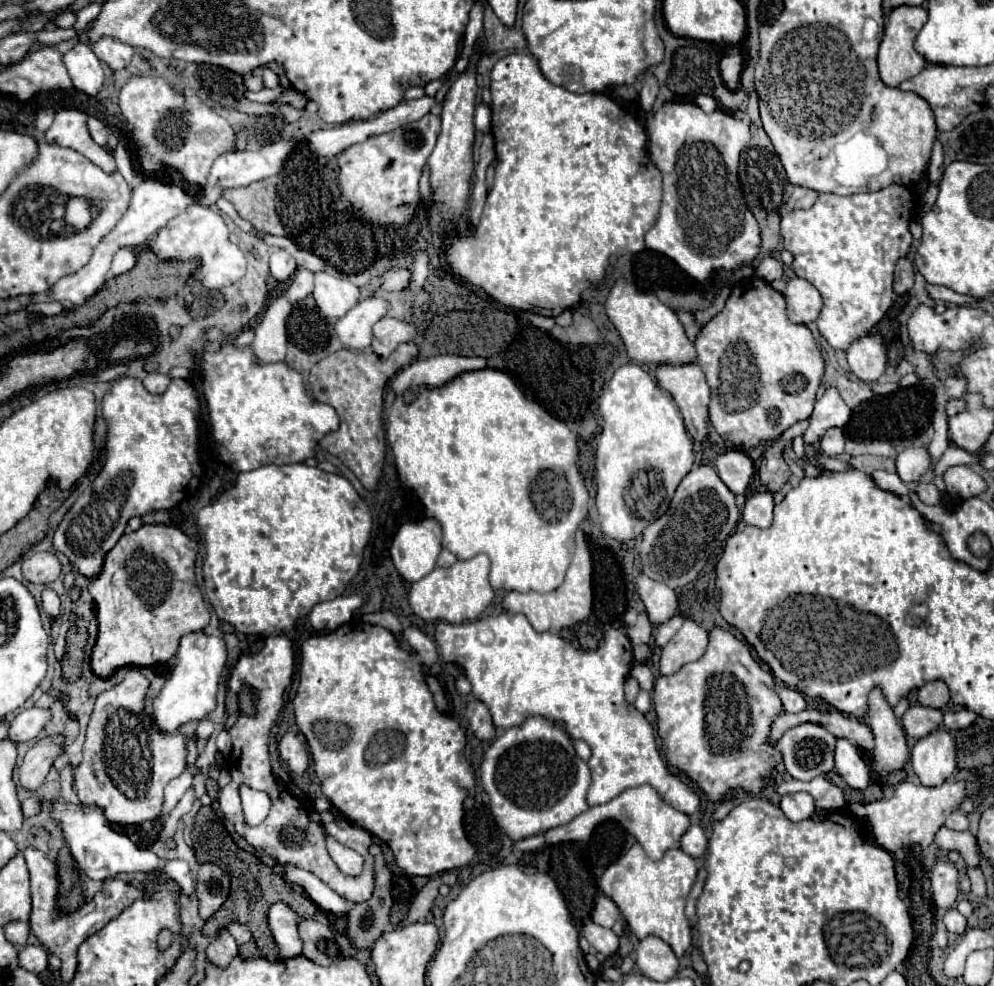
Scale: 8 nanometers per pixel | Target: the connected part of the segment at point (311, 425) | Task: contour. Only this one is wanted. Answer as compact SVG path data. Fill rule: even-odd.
M211 327L205 335L203 347L203 399L209 413L213 443L219 455L219 461L231 467L235 473L251 471L267 463L285 465L285 463L303 463L309 457L315 457L317 443L327 435L339 429L339 415L327 403L313 399L305 391L305 383L299 371L289 367L283 361L259 365L253 355L251 345L239 347L229 339L221 329Z

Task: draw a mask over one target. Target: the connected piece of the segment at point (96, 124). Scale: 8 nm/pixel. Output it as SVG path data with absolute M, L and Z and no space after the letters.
M89 117L89 119L87 119L87 127L89 127L89 133L91 133L93 141L95 141L97 145L105 147L105 145L107 145L107 127L105 127L99 119L95 119L95 117Z

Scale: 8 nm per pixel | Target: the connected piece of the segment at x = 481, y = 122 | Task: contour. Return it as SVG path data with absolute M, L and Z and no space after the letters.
M481 103L477 107L477 111L475 111L475 127L481 133L489 133L491 131L491 109L485 103Z

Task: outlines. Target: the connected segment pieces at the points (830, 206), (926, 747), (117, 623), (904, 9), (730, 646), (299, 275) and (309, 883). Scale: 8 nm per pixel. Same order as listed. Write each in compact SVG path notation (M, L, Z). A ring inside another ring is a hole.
M893 183L875 193L851 197L823 193L813 207L783 215L781 237L793 255L791 269L821 293L823 309L817 327L833 351L847 351L893 305L895 263L909 253L913 241L909 233L911 209L915 219L917 201L911 189Z
M937 729L919 739L911 749L911 765L923 785L941 785L957 769L951 735L945 729Z
M143 525L141 529L133 531L133 533L125 533L119 543L109 551L107 559L105 559L105 567L101 571L101 575L93 581L89 581L89 593L95 599L95 609L97 609L97 623L99 623L99 635L97 635L97 643L93 647L91 653L91 667L99 677L111 677L119 667L151 667L155 663L167 663L171 657L175 657L177 653L177 643L183 635L195 633L195 631L203 631L209 623L209 609L203 601L203 595L197 587L195 581L195 561L197 561L197 541L189 539L185 533L181 533L177 527L169 527L169 525Z
M899 5L895 9L889 11L887 15L887 25L885 25L885 35L879 47L879 75L883 79L883 83L887 83L889 87L897 87L901 81L911 79L913 75L917 75L917 71L927 67L927 59L923 55L919 55L913 47L917 33L921 31L921 27L927 21L927 11L923 7L915 7L915 5Z
M713 627L709 631L707 651L699 661L687 663L681 671L655 681L653 705L657 711L657 727L661 725L657 731L663 739L669 765L685 771L711 801L721 801L729 789L743 789L755 795L761 793L781 759L781 753L765 743L765 735L769 733L773 715L779 715L783 705L775 693L775 677L753 659L749 647L741 639L723 627Z
M297 269L295 277L291 279L287 291L283 291L283 295L291 301L291 303L297 303L301 299L305 299L307 295L311 295L313 291L313 273L305 271L305 269Z
M285 865L285 877L291 883L297 883L305 889L305 893L311 897L311 901L315 905L319 905L323 911L339 917L345 915L349 911L349 903L345 899L341 899L335 891L331 891L329 887L325 887L325 883L321 883L313 873L293 867L293 865Z

